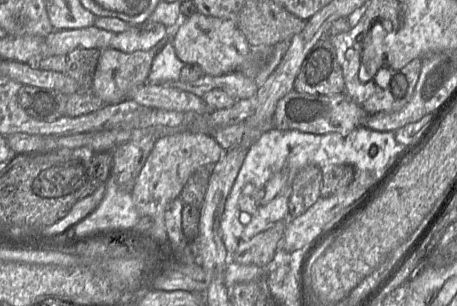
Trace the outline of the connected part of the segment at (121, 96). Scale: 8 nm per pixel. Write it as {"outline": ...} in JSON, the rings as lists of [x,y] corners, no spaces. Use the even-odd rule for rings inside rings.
{"outline":[[[166,39],[162,40],[154,48],[148,51],[137,51],[124,53],[120,50],[107,48],[101,52],[94,79],[92,92],[101,99],[104,105],[113,105],[130,100],[132,94],[143,84],[148,82],[152,62],[156,54],[166,44]]]}

